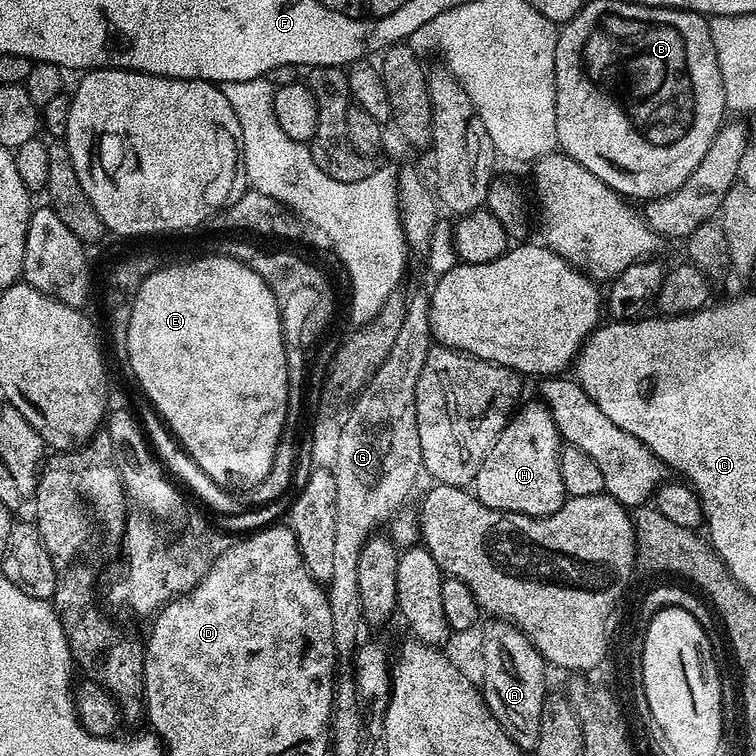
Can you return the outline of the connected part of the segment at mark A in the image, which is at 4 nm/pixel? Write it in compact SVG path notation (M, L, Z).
M490 620L483 627L484 672L480 683L487 708L511 740L525 752L533 751L541 729L546 690L546 661L527 636L507 621Z

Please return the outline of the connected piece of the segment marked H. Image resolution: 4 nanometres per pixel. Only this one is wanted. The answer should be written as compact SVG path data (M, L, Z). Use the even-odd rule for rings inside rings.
M521 403L511 420L498 434L486 454L474 481L474 495L486 506L499 512L527 516L549 516L563 506L566 493L560 473L562 441L558 426L543 403Z

